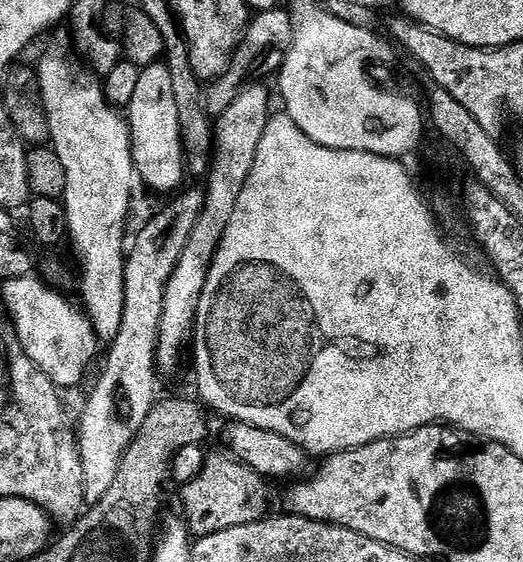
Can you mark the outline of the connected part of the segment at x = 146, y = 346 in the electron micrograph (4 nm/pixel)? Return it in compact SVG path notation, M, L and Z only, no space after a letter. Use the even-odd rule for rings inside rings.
M186 188L172 198L173 201L162 213L157 213L137 233L137 238L132 238L125 258L125 306L123 307L123 323L119 325L119 335L111 342L113 349L105 361L105 371L97 381L97 386L89 393L85 401L85 414L81 417L81 426L76 426L77 444L81 446L81 462L84 469L84 497L88 508L100 508L106 499L108 491L115 485L115 479L122 457L129 450L137 432L143 427L143 421L159 400L157 394L157 340L159 327L163 315L163 303L167 283L195 231L195 223L203 211L205 202L204 188Z

